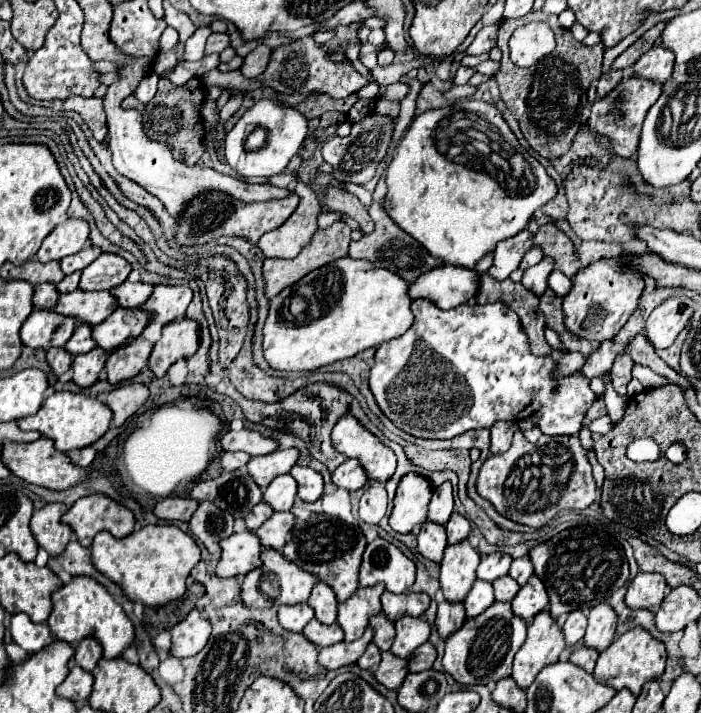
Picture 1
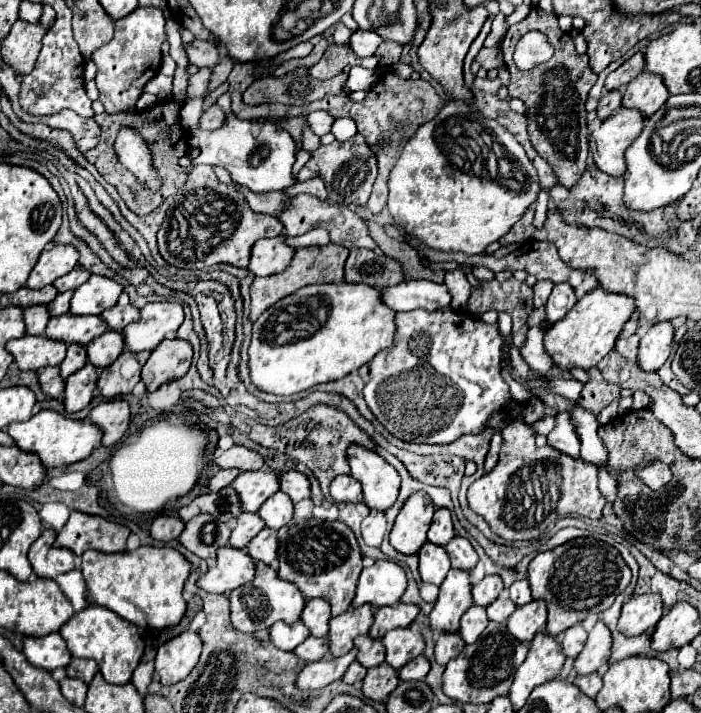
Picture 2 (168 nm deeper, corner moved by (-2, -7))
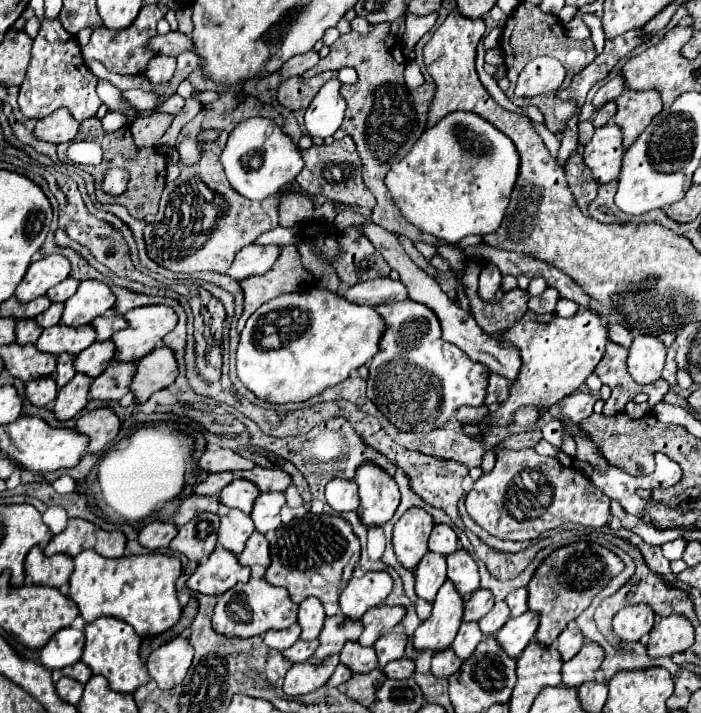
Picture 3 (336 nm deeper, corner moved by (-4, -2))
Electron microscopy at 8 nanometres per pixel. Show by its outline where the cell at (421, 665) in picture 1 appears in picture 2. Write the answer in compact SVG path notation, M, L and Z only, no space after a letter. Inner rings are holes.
M418 655L418 657L414 657L414 661L406 663L398 671L398 677L400 677L400 681L420 681L428 675L428 671L430 671L428 659L424 655Z

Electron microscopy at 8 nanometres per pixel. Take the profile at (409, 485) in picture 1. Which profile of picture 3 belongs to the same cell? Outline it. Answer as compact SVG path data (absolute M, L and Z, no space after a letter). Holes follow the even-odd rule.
M422 508L406 510L394 524L394 552L406 568L414 570L422 556L428 552L428 536L432 528L434 520Z

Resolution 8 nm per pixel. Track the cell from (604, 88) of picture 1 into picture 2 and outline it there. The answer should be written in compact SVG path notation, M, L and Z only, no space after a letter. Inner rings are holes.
M608 91L606 95L602 95L600 103L596 107L598 119L604 121L606 117L610 117L616 109L620 109L620 103L622 103L622 93L620 91Z

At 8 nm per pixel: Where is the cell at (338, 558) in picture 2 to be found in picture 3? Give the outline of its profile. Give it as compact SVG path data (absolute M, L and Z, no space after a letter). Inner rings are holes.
M306 514L304 518L294 518L290 524L282 524L270 534L270 558L272 564L264 574L270 584L288 588L296 604L308 596L316 596L324 604L326 616L332 616L340 612L338 598L360 560L360 540L342 516Z

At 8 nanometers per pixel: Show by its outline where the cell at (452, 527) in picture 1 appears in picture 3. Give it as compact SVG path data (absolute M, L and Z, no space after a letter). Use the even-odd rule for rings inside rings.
M456 550L448 558L448 578L456 584L456 590L468 598L474 590L480 588L480 576L478 576L478 564L466 550Z

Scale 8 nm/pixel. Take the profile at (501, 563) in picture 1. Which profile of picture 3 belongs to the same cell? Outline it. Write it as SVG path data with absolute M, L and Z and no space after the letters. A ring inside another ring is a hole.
M478 588L464 606L464 622L468 620L480 620L484 614L488 614L494 606L494 596L488 588Z

